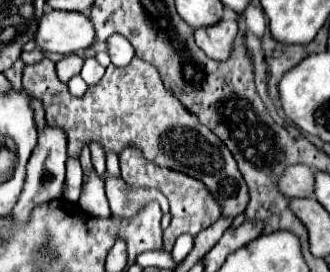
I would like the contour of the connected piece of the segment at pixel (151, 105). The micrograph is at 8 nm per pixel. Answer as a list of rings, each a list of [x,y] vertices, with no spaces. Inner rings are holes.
[[[49,58],[25,66],[23,86],[31,96],[37,96],[43,102],[47,124],[65,130],[69,156],[79,156],[83,144],[89,144],[91,140],[97,140],[105,152],[115,150],[117,154],[127,144],[135,144],[143,150],[147,160],[201,180],[221,204],[223,216],[237,216],[245,210],[249,202],[247,184],[227,146],[207,126],[199,124],[197,116],[191,116],[191,112],[183,108],[183,104],[163,86],[155,66],[141,58],[133,58],[125,68],[109,64],[101,82],[89,86],[83,98],[69,94],[67,84],[57,78]]]

